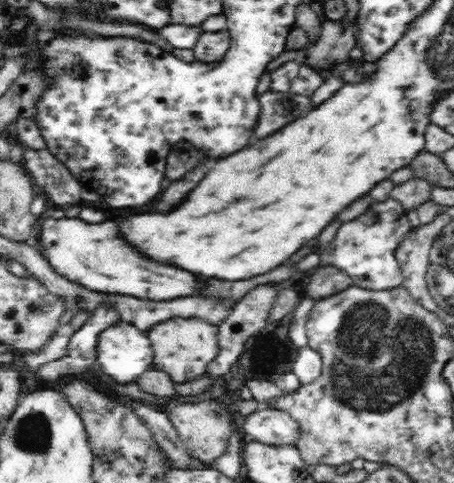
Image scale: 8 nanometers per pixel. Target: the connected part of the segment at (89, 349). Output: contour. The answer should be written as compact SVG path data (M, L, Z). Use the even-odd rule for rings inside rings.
M99 306L68 339L68 354L36 370L39 379L59 381L68 376L83 375L87 368L96 362L97 339L101 331L121 320L115 308Z

